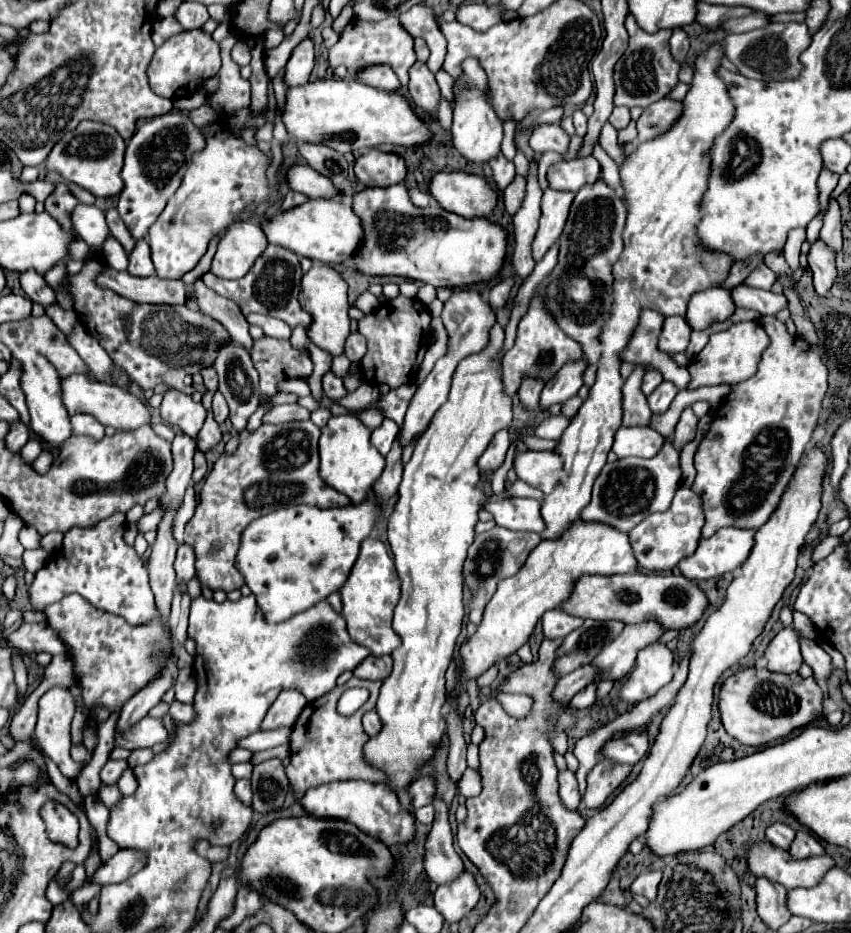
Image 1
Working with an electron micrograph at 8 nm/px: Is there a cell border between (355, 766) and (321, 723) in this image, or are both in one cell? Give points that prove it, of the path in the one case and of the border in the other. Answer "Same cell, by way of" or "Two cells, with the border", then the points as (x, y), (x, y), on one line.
Same cell, by way of (356, 764)

